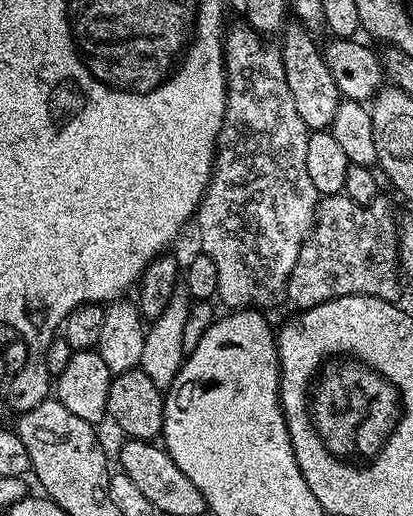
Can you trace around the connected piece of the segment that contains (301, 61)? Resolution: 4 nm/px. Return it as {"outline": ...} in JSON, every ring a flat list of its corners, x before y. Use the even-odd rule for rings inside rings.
{"outline":[[297,22,287,23,281,29,281,36,280,51,284,62,284,78,288,78,288,90,292,90,292,102,296,102,300,118,304,118,307,129,329,129,336,118,340,95,328,68,328,62,323,56,323,49,313,41,312,34]]}

